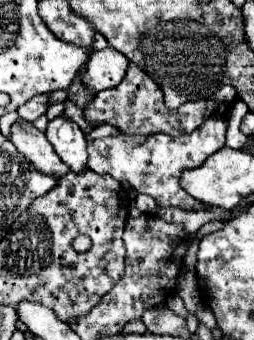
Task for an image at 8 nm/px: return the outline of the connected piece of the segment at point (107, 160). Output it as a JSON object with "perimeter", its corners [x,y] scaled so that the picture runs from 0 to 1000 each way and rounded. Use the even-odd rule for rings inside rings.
{"perimeter":[[[823,347],[752,394],[720,400],[657,400],[657,394],[610,394],[610,400],[421,400],[398,412],[350,412],[343,447],[350,476],[343,488],[374,506],[437,512],[469,535],[508,535],[539,565],[587,571],[610,582],[610,594],[642,612],[713,612],[728,624],[783,624],[823,618],[815,600],[791,588],[768,588],[752,571],[736,571],[713,553],[713,506],[791,488],[831,453],[870,441],[886,429],[886,382],[894,359],[878,347]]]}

